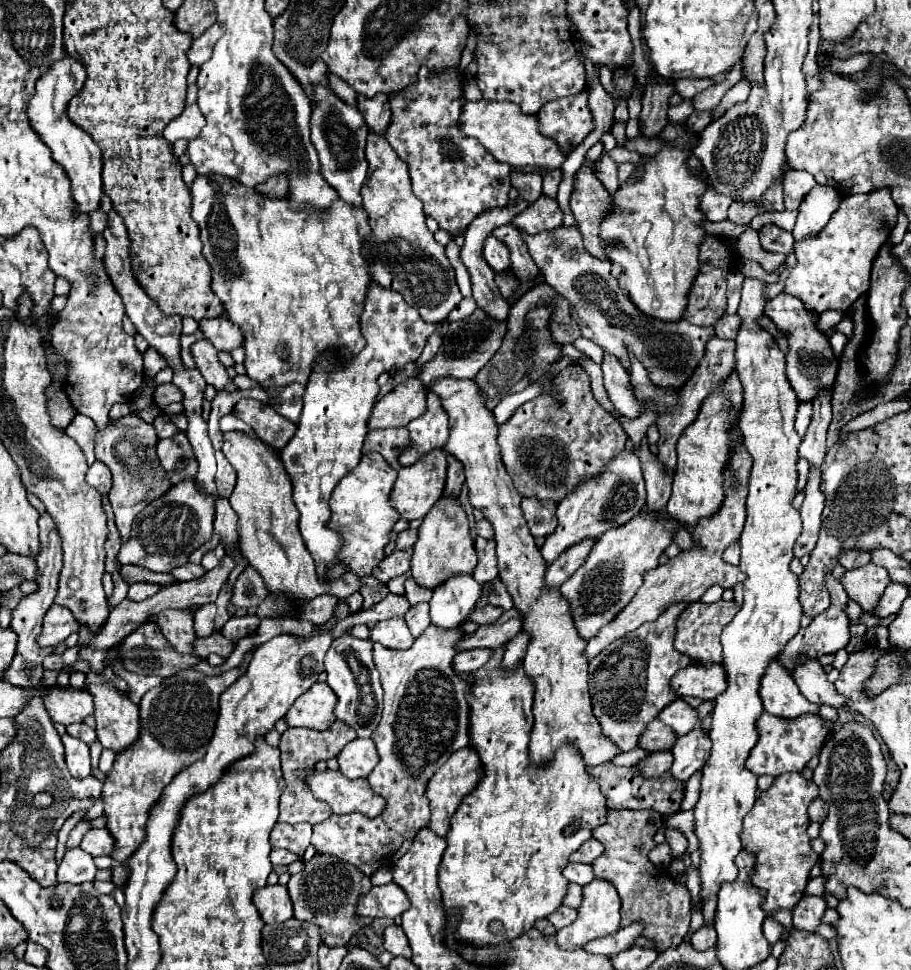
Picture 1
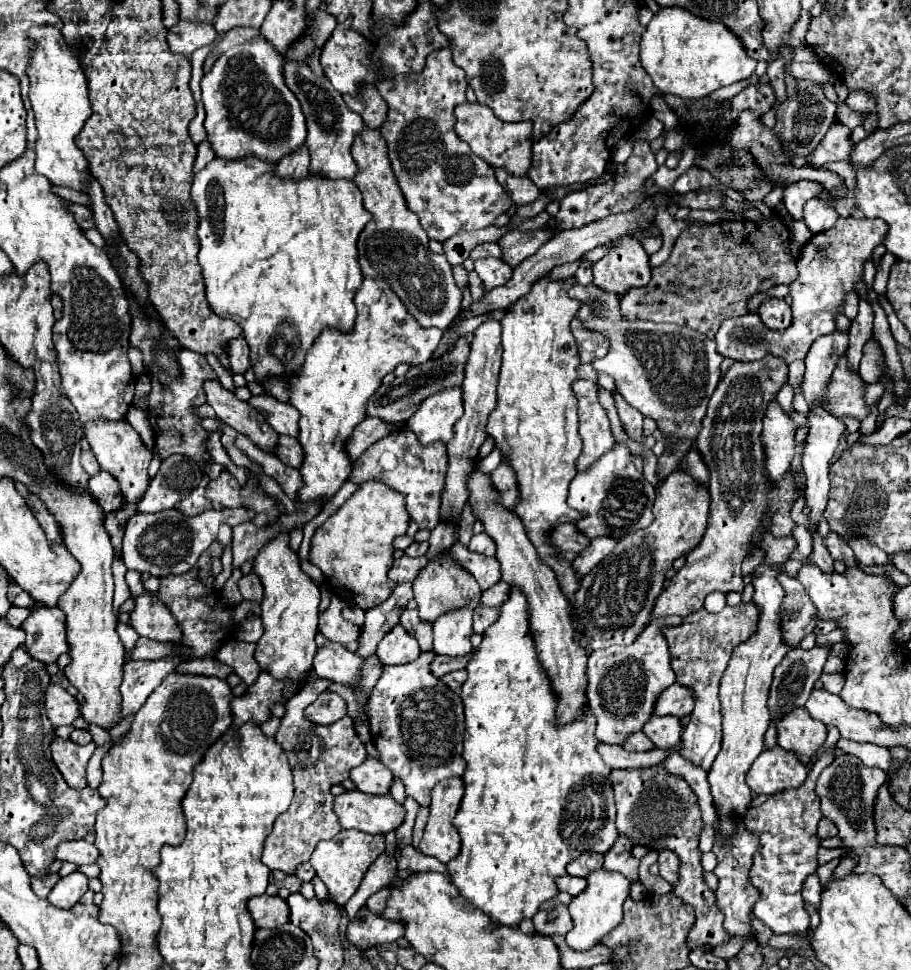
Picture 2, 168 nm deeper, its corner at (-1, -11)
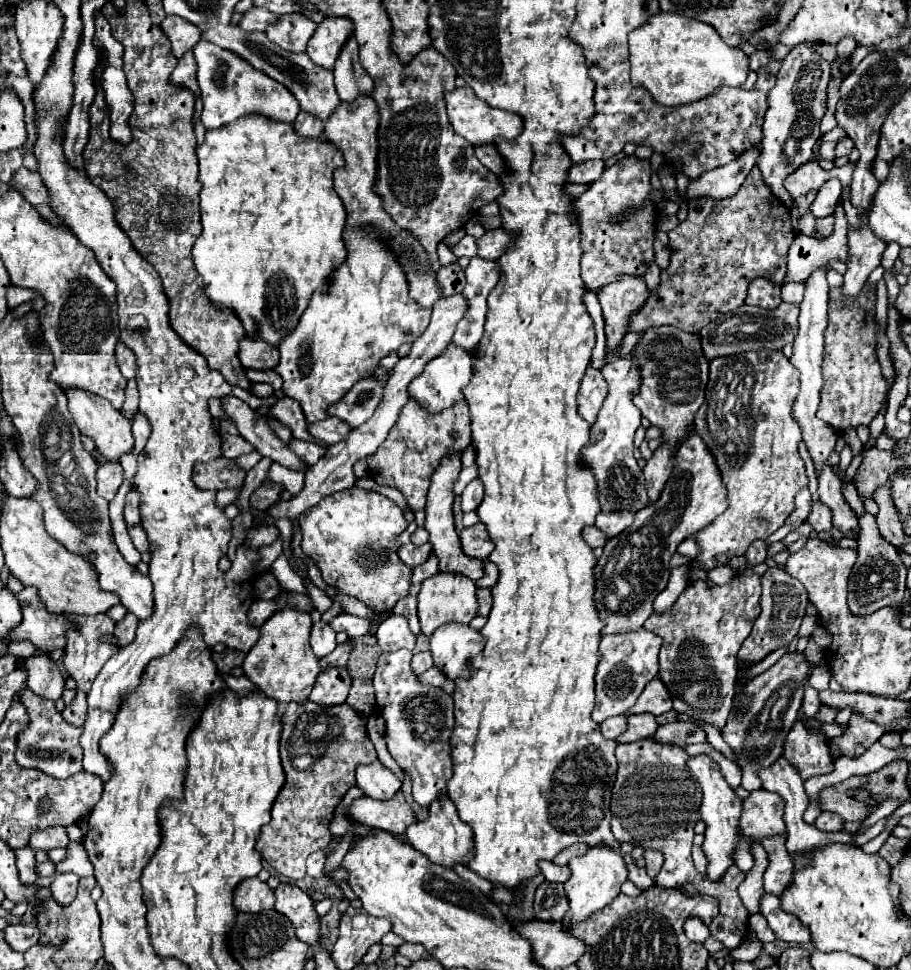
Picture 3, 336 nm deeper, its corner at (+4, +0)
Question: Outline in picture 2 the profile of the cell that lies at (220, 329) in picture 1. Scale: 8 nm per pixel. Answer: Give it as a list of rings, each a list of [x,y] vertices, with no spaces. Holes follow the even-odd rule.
[[[242,336],[230,340],[228,356],[230,356],[230,370],[234,374],[244,374],[252,366],[250,364],[250,348]]]

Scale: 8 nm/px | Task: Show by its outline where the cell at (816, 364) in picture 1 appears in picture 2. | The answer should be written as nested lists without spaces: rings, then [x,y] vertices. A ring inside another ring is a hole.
[[[780,298],[762,300],[762,304],[758,306],[756,314],[762,318],[762,322],[768,328],[782,330],[782,328],[790,326],[790,306],[784,300],[780,300]]]

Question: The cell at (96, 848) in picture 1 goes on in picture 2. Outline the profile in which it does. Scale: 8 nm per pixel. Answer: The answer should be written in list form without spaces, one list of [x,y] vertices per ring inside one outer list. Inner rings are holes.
[[[66,840],[62,842],[56,852],[54,858],[60,862],[74,862],[74,864],[90,864],[98,860],[98,850],[94,848],[94,844],[88,844],[86,840]]]

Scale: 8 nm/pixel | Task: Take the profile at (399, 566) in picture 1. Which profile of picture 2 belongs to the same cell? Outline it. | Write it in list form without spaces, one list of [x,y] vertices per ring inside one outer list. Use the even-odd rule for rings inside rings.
[[[402,556],[402,558],[394,560],[394,566],[392,566],[392,570],[388,572],[388,576],[390,576],[390,580],[394,580],[394,582],[398,582],[398,584],[400,584],[400,582],[412,582],[426,564],[428,564],[426,556],[422,556],[422,558]]]

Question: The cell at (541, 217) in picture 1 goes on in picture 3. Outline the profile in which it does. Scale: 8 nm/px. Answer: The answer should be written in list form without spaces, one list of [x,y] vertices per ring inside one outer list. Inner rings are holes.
[[[501,227],[499,229],[491,229],[483,237],[477,239],[477,245],[479,245],[477,255],[495,261],[495,259],[501,257],[501,253],[505,253],[507,249],[513,247],[513,241],[515,241],[513,233],[507,233]]]

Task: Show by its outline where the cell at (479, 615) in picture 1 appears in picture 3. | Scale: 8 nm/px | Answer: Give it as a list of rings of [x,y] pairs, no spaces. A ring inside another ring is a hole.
[[[477,589],[477,599],[479,599],[479,615],[487,617],[491,611],[491,589]]]

